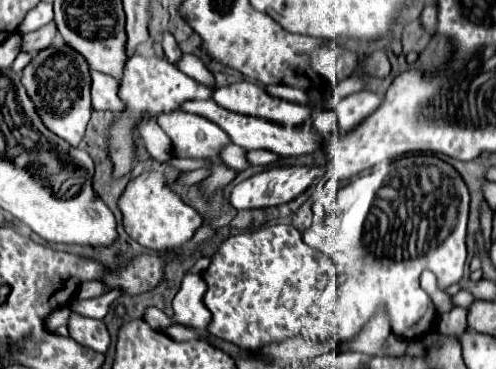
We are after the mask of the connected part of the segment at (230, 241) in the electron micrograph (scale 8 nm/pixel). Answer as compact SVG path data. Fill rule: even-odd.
M274 225L232 235L218 247L210 267L202 273L208 285L204 305L212 313L212 323L208 325L208 331L244 349L260 349L262 345L290 339L300 333L310 315L310 307L314 305L314 301L318 301L324 287L334 275L336 267L330 257L308 247L302 241L300 231L292 225Z

